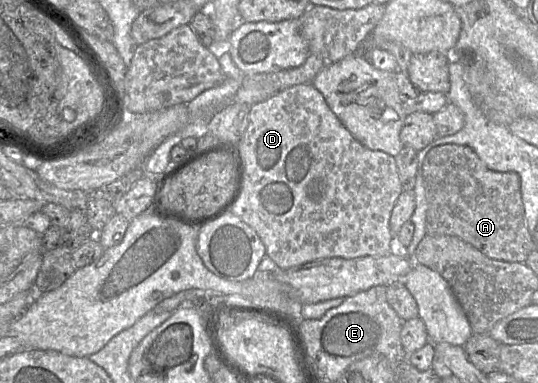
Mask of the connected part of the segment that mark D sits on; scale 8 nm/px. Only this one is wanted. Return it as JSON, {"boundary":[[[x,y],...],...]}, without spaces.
{"boundary":[[[312,83],[294,85],[251,106],[249,124],[238,148],[243,185],[231,211],[256,231],[266,247],[267,255],[279,268],[295,268],[324,258],[354,259],[365,256],[385,256],[393,252],[395,241],[390,229],[390,217],[397,199],[403,192],[395,157],[383,151],[371,150],[356,140],[332,112],[323,95]]]}

